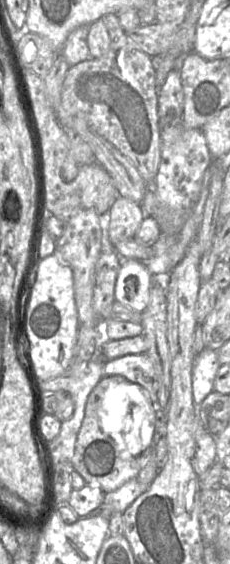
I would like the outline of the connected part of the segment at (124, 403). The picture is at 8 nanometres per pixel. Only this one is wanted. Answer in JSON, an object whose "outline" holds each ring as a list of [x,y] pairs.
{"outline":[[[117,375],[104,376],[91,391],[72,458],[73,469],[83,477],[86,485],[98,486],[104,493],[113,492],[129,480],[136,478],[141,468],[147,463],[156,442],[157,406],[150,401],[150,397],[146,388]]]}

